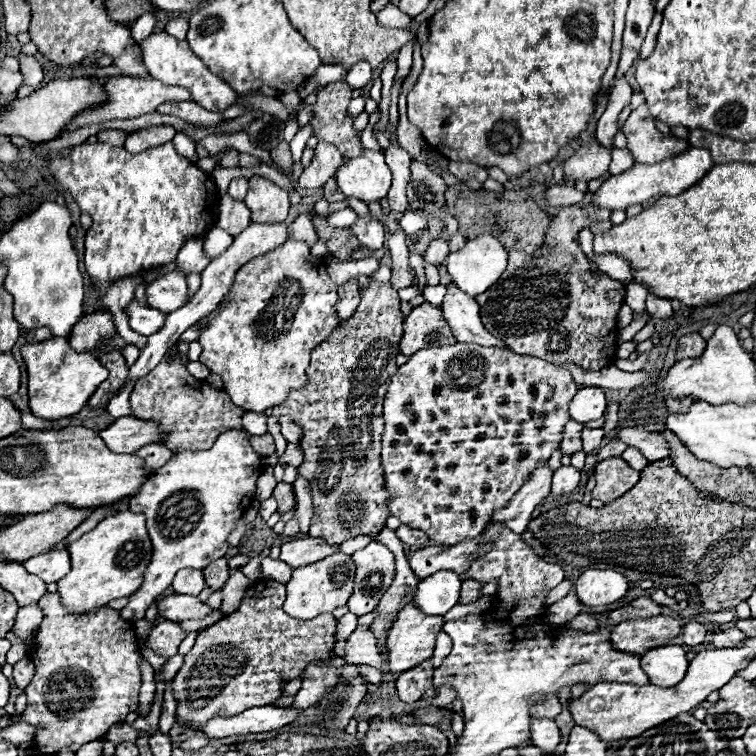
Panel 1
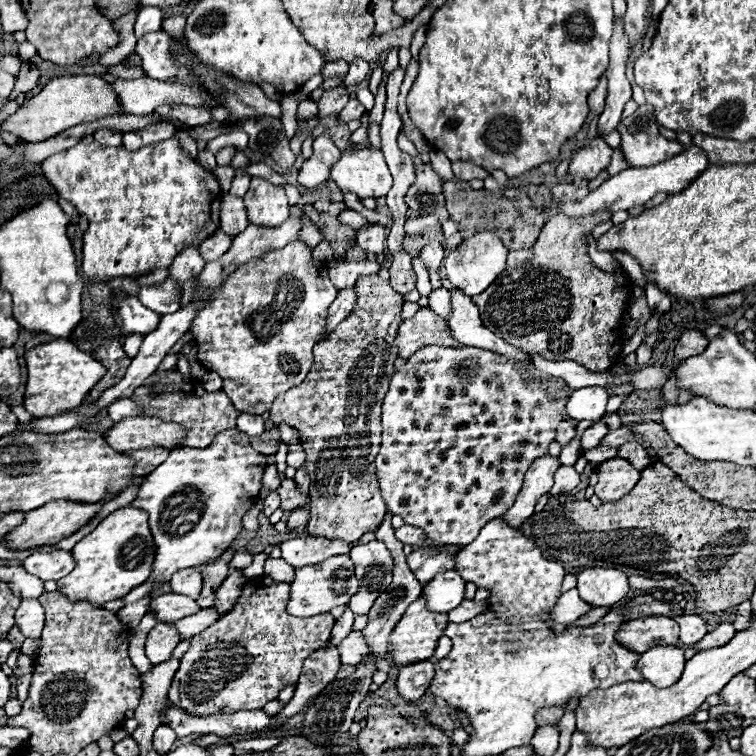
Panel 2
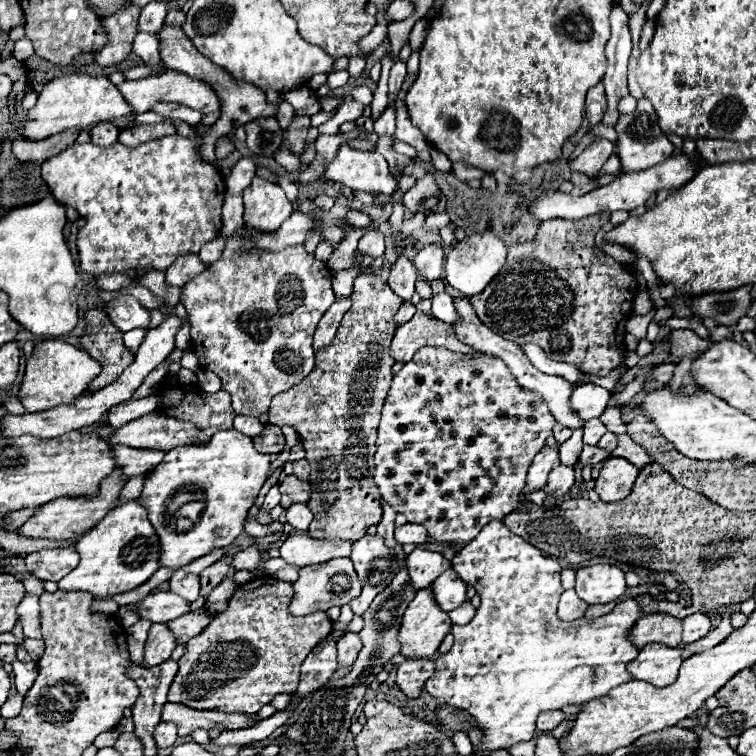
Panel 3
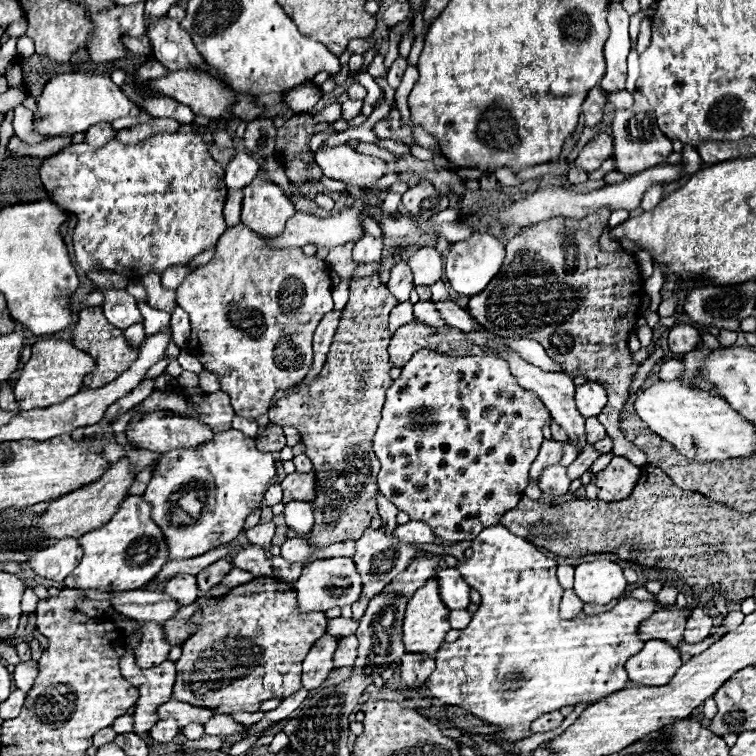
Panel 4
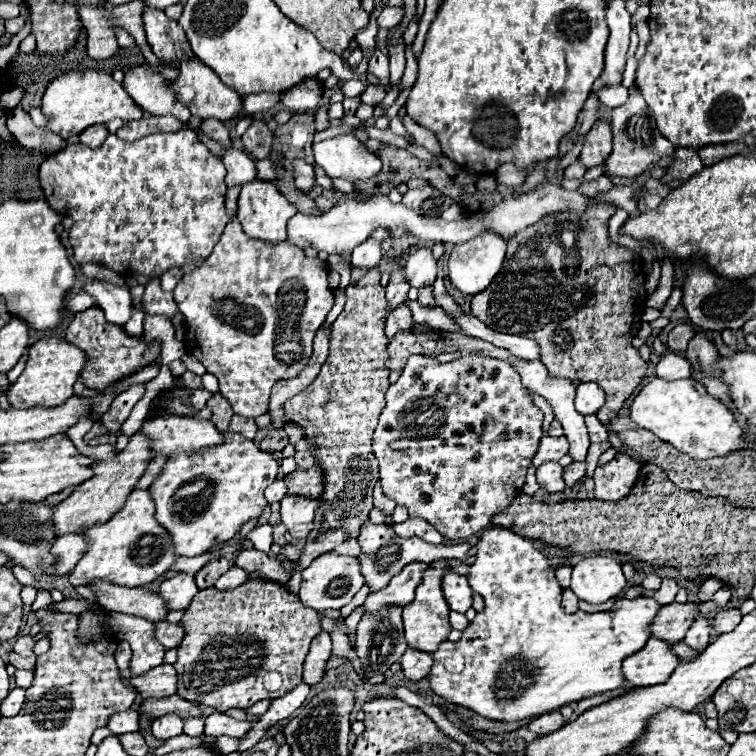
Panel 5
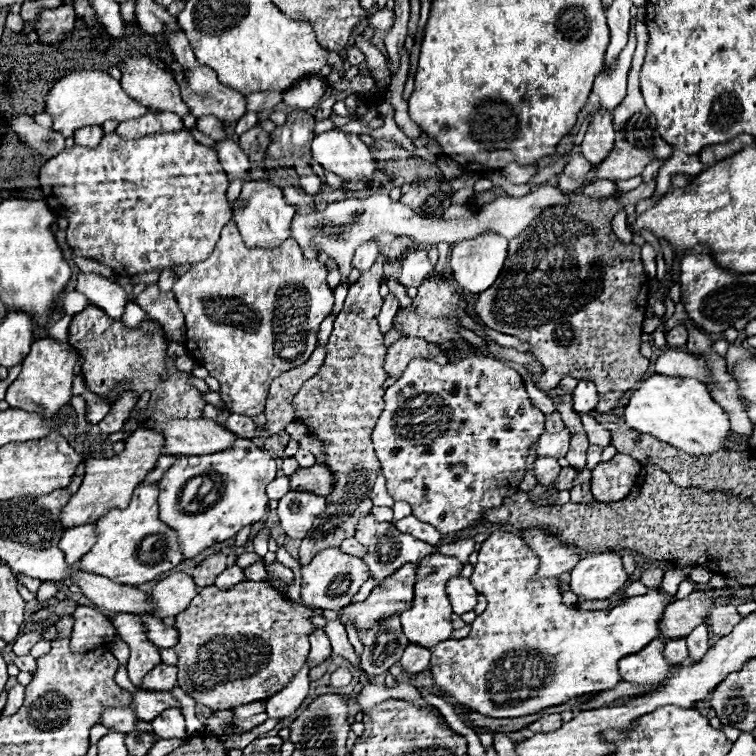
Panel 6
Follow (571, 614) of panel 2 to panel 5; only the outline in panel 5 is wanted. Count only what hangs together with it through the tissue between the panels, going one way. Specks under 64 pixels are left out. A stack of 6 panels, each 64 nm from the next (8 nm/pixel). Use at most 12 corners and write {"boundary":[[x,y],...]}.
{"boundary":[[566,588],[562,594],[564,612],[578,612],[576,594]]}

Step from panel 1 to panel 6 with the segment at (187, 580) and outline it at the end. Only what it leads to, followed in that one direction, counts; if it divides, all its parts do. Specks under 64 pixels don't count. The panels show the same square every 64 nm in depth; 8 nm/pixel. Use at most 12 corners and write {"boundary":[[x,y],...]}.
{"boundary":[[178,572],[160,580],[150,594],[154,616],[180,614],[198,586]]}

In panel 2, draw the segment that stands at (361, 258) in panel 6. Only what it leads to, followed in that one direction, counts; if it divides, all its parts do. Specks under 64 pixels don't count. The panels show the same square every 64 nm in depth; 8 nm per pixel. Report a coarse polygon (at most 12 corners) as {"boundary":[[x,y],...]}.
{"boundary":[[366,224],[356,230],[356,242],[370,254],[386,246],[386,228]]}

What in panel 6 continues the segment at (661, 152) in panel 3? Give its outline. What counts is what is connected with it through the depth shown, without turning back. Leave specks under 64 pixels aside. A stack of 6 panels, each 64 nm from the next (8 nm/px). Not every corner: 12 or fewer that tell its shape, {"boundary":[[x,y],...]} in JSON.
{"boundary":[[636,22],[628,94],[614,108],[616,146],[596,178],[628,180],[672,156],[644,106],[638,72],[648,30]]}

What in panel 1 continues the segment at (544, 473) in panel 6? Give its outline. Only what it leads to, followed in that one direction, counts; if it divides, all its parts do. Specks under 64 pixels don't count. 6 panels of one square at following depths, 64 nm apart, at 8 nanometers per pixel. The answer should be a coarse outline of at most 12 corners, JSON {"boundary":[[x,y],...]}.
{"boundary":[[572,466],[554,472],[552,492],[572,492],[580,482],[580,472]]}

